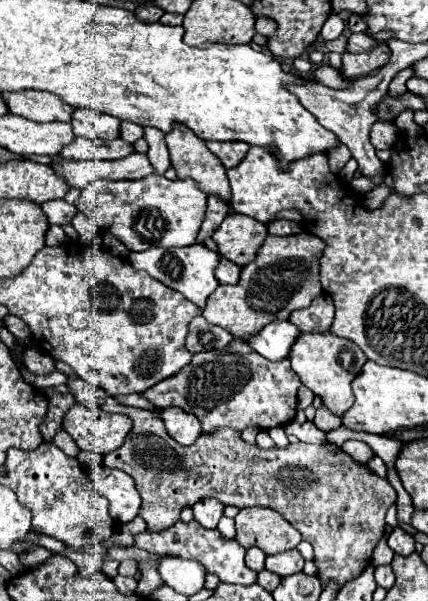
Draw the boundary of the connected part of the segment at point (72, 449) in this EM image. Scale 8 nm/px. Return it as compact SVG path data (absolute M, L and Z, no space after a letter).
M59 431L59 433L53 437L53 443L59 445L61 451L65 451L67 455L73 455L73 457L80 451L79 447L77 447L77 443L73 441L73 437L71 437L67 431Z

